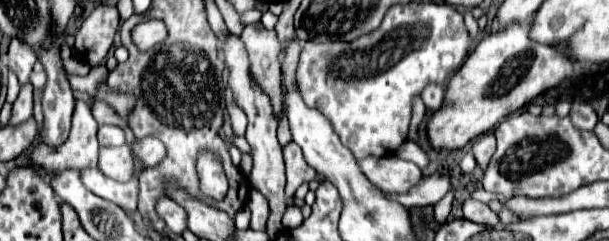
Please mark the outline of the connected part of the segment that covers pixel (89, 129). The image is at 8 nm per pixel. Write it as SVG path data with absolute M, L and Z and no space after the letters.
M78 102L74 108L72 118L72 132L68 140L58 148L46 148L36 146L36 150L30 156L30 162L34 166L52 168L52 170L66 170L66 168L86 168L86 166L98 166L98 150L100 144L96 140L98 124L92 116L92 110L88 104Z

